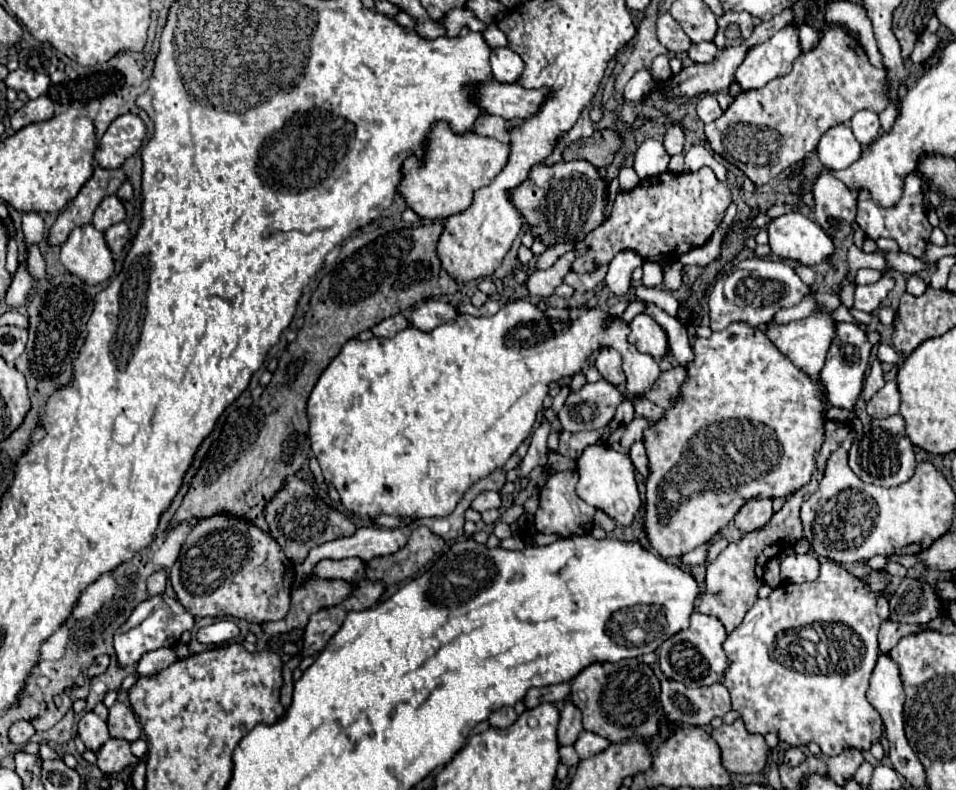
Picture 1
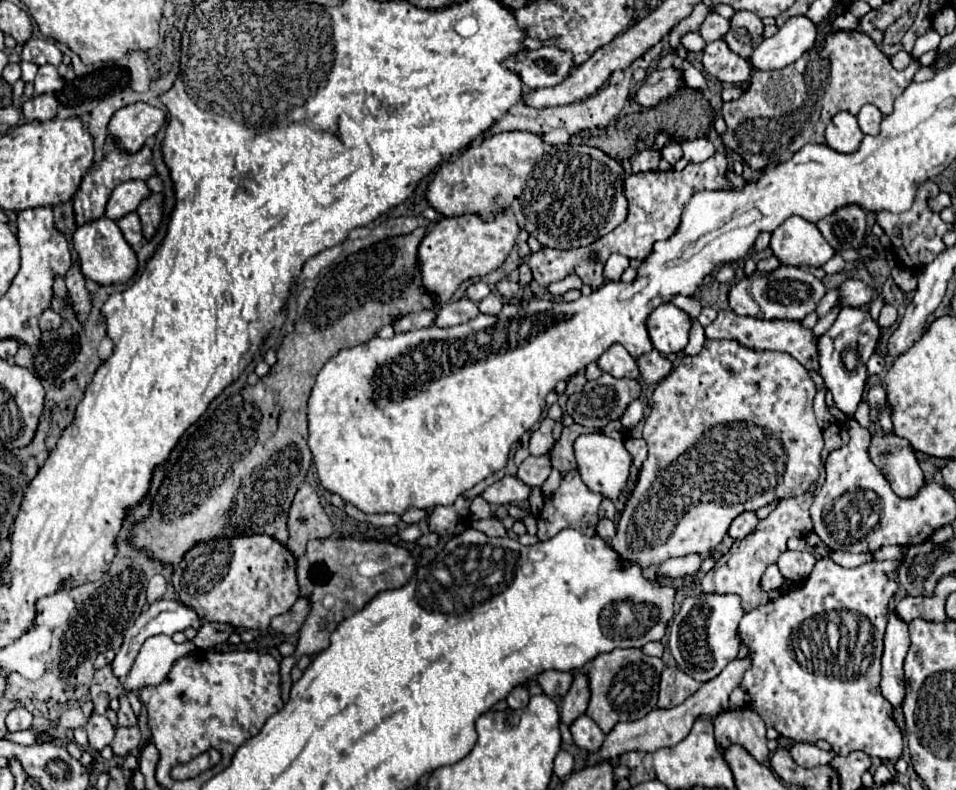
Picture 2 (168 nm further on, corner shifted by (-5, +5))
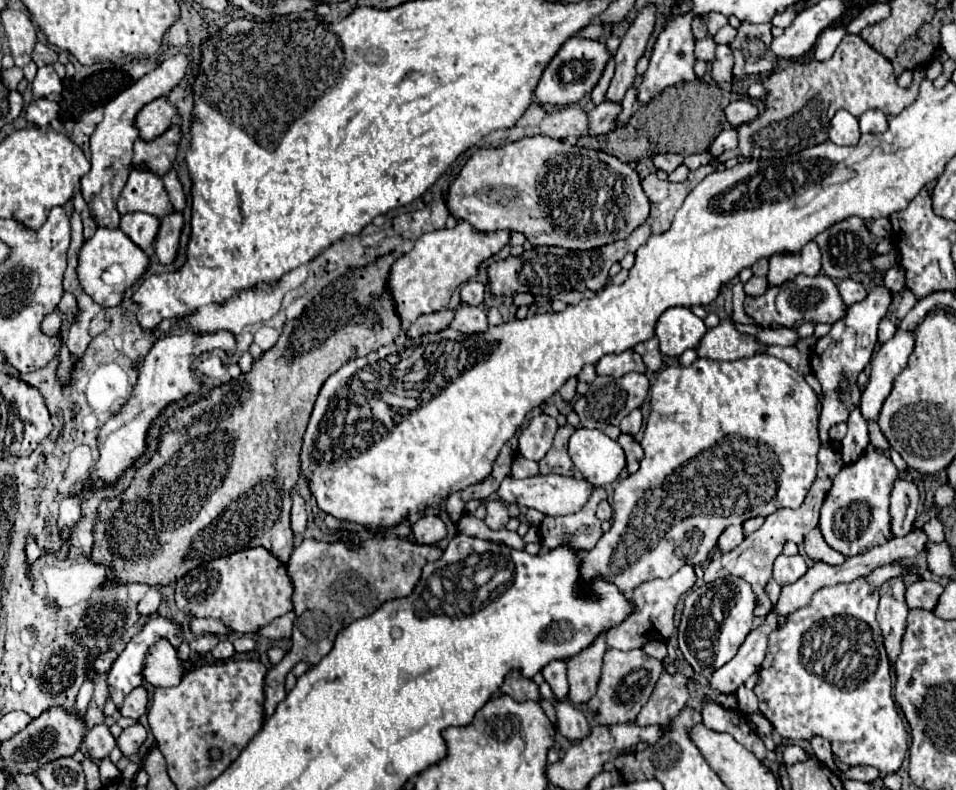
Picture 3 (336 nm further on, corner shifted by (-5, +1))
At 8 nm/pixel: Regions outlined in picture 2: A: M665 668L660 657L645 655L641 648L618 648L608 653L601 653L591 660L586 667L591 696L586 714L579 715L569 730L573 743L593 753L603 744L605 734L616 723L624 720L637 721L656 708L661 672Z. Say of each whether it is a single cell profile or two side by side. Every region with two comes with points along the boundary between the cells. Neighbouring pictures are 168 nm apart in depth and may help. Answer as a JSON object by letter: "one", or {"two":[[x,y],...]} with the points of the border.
{"A":{"two":[[585,714],[596,724],[606,733]]}}

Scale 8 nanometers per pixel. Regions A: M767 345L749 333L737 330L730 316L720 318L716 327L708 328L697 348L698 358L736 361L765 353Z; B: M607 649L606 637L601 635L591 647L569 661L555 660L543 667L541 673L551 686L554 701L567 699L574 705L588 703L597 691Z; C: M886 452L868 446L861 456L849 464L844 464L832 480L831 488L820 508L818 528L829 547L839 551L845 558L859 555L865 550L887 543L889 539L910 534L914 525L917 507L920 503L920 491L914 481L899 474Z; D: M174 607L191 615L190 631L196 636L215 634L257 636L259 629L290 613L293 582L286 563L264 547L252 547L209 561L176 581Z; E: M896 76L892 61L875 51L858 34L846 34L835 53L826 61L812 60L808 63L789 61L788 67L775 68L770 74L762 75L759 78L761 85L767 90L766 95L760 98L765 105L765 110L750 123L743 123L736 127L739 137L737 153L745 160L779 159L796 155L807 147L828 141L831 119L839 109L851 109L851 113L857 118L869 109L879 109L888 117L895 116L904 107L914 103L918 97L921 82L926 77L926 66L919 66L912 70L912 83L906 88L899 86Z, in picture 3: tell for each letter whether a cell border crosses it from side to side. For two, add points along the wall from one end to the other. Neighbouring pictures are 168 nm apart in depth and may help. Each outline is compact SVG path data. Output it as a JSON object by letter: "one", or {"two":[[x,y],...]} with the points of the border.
{"A":"one","B":{"two":[[566,662],[567,680],[567,698]]},"C":{"two":[[899,475],[891,483],[889,493],[890,531],[894,535]]},"D":{"two":[[192,618],[216,618],[233,635]]},"E":"one"}

